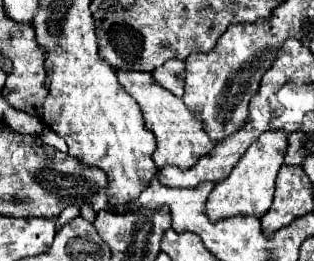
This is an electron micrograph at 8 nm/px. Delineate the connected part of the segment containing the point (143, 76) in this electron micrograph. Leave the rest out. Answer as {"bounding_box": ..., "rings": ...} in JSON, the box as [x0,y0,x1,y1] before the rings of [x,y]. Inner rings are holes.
{"bounding_box":[117,71,215,169],"rings":[[[117,71],[119,83],[123,89],[137,101],[141,107],[145,125],[149,131],[153,131],[157,139],[157,149],[153,153],[153,161],[159,169],[173,165],[179,169],[189,169],[197,159],[205,153],[209,153],[215,147],[215,141],[209,139],[207,131],[203,129],[203,121],[199,115],[189,111],[189,107],[183,103],[181,97],[175,97],[171,91],[157,85],[151,77],[151,73],[139,73],[139,71]]]}

